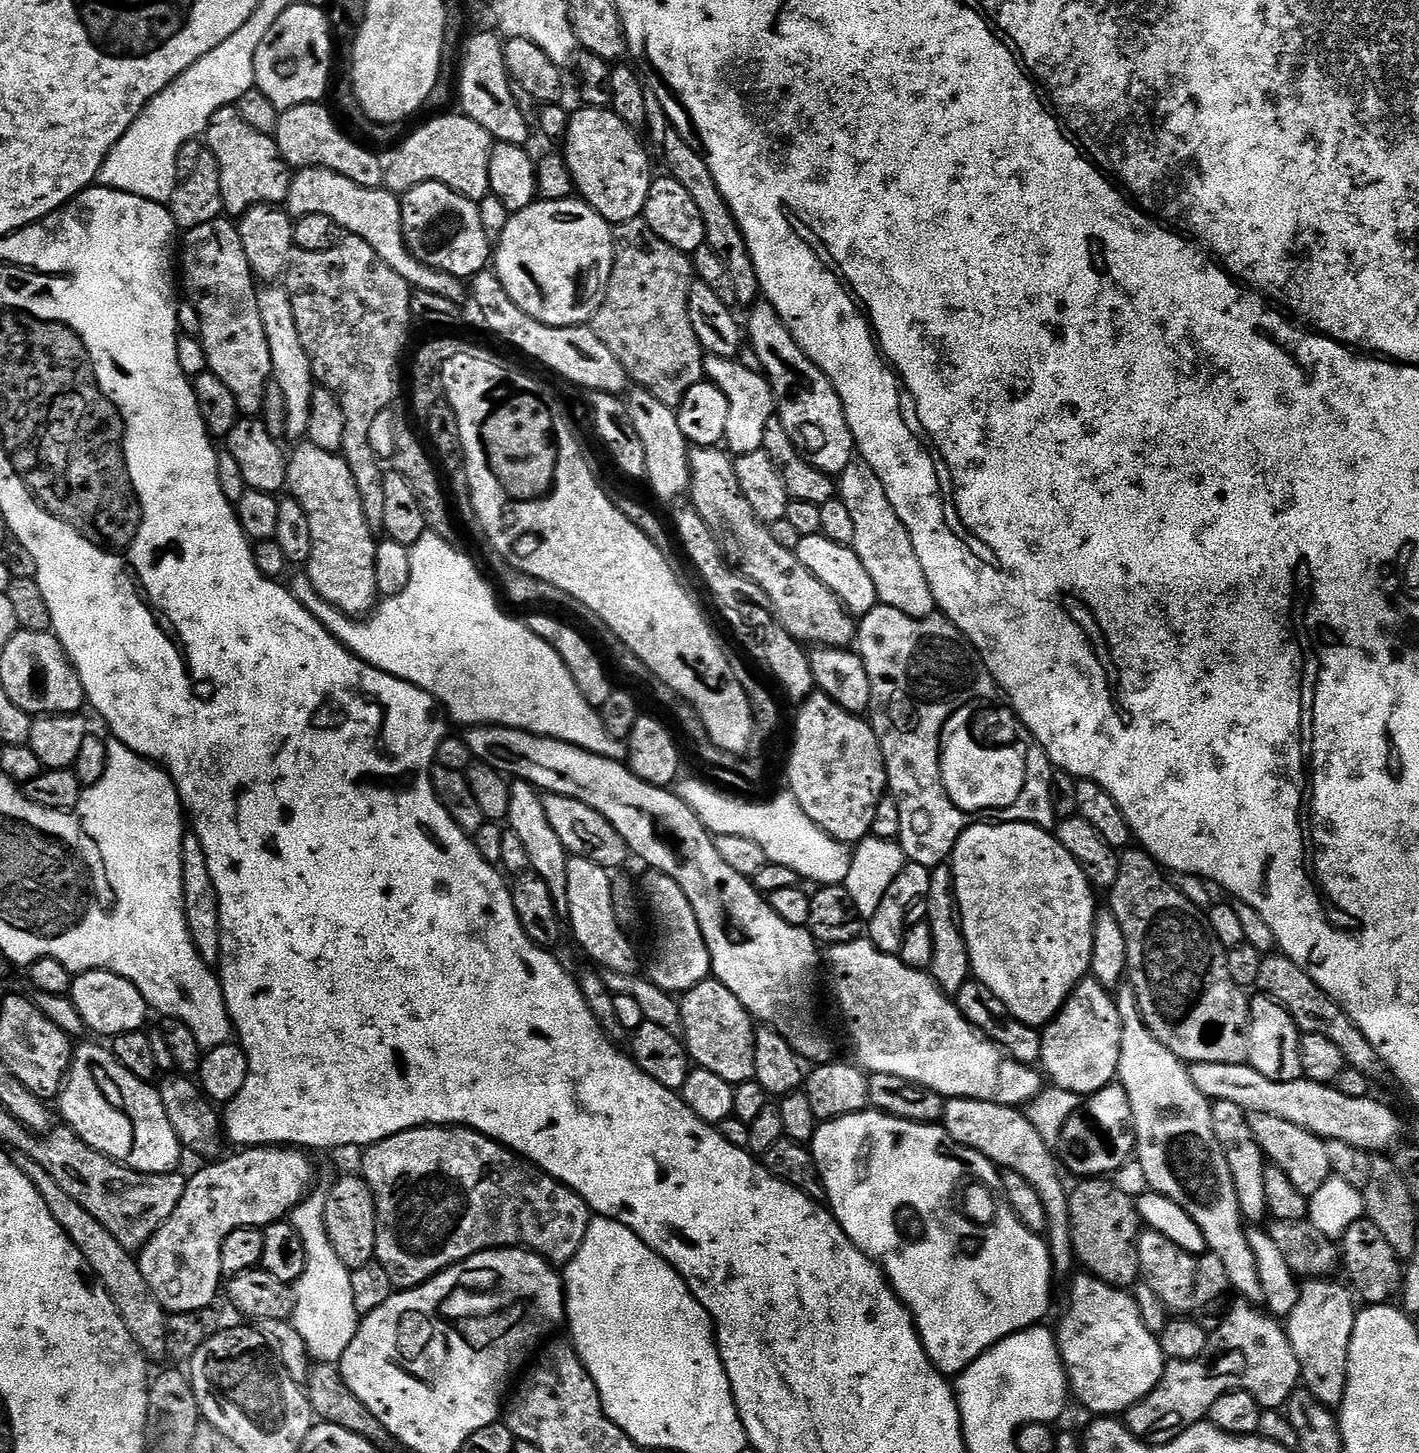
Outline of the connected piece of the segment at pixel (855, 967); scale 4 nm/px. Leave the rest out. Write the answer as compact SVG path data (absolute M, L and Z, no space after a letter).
M867 938L831 945L826 952L826 972L827 968L832 979L832 996L840 1007L852 1052L856 1055L855 1063L869 1073L898 1074L898 1078L918 1082L945 1098L1027 1106L1041 1095L1041 1073L1035 1067L1005 1058L1004 1049L961 1014L955 999L945 996L927 971L906 966L899 955L880 952Z

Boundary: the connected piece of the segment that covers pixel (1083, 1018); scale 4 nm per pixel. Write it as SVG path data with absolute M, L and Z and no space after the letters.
M1081 980L1078 987L1068 995L1068 1000L1060 1008L1060 1013L1050 1023L1044 1025L1040 1041L1042 1050L1039 1063L1044 1064L1043 1075L1047 1079L1049 1076L1055 1087L1071 1092L1073 1097L1087 1098L1105 1088L1107 1084L1113 1083L1117 1079L1118 1058L1122 1050L1122 1018L1118 1014L1113 993L1103 988L1097 980Z

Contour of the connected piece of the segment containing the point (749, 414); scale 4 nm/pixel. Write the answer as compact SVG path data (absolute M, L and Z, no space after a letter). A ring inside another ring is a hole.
M710 355L704 357L704 375L718 386L718 390L722 390L722 394L726 394L726 402L730 402L730 415L726 417L726 434L723 438L727 451L736 456L761 451L766 438L766 422L774 419L776 410L776 398L772 395L767 376L746 370L739 359L727 360Z

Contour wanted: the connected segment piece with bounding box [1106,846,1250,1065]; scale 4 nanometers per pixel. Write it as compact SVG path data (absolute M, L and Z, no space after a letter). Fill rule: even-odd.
M1132 846L1120 852L1118 878L1114 882L1112 889L1107 893L1107 896L1107 907L1112 909L1114 918L1118 918L1119 924L1122 925L1122 934L1126 934L1126 954L1128 955L1127 979L1130 981L1132 991L1136 994L1136 1001L1140 1007L1140 1013L1150 1030L1150 1034L1154 1034L1154 1038L1158 1038L1158 1042L1162 1042L1162 1046L1166 1046L1166 1050L1170 1050L1178 1059L1187 1062L1189 1065L1194 1065L1198 1062L1245 1063L1248 1059L1248 1006L1250 996L1245 989L1236 985L1234 978L1230 978L1227 951L1220 945L1218 938L1214 938L1214 934L1208 929L1207 915L1205 915L1201 908L1194 906L1194 902L1186 899L1172 885L1171 879L1166 875L1165 869L1161 868L1157 864L1156 859L1148 855L1139 846Z

